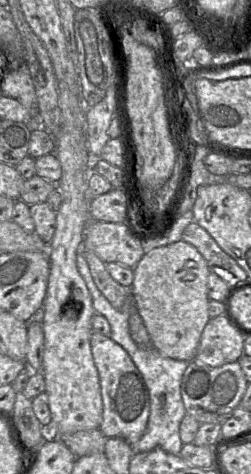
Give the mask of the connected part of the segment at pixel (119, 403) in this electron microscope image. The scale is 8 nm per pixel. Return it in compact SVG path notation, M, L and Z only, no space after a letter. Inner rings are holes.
M92 331L91 348L103 402L103 419L99 429L107 438L119 437L135 444L143 436L150 415L149 390L143 376L128 352L110 337Z

